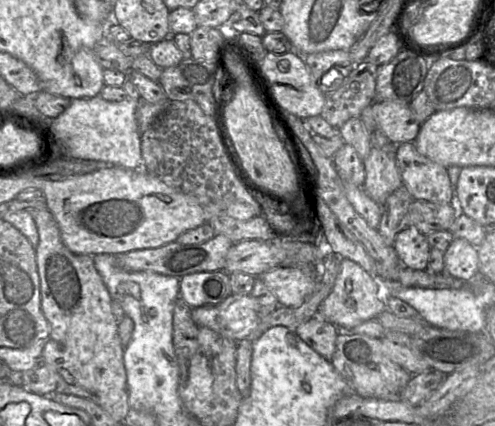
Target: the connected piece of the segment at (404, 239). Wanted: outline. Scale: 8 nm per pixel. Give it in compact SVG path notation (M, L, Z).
M407 226L399 232L394 241L394 249L400 262L414 270L426 270L430 254L427 235L414 226Z

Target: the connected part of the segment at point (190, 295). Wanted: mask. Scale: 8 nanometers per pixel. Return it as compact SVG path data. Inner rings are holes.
M226 271L195 272L180 278L180 298L191 308L213 306L231 295Z

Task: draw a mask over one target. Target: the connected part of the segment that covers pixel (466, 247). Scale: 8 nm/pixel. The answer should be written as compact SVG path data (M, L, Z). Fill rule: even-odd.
M454 237L444 252L445 271L461 281L472 281L479 275L478 249L463 238Z

